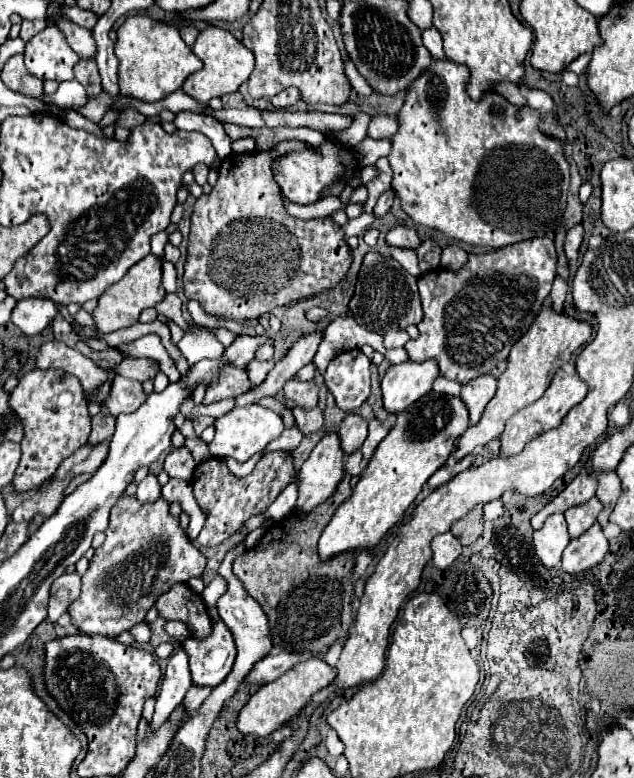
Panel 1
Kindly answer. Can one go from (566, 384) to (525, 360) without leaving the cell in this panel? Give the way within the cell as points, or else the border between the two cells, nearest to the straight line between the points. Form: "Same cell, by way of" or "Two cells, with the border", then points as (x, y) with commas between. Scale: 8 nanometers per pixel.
Two cells, with the border (500, 438), (505, 430), (507, 421), (515, 413), (523, 409), (523, 407), (537, 401), (547, 390), (547, 387), (549, 387), (552, 376), (560, 369)

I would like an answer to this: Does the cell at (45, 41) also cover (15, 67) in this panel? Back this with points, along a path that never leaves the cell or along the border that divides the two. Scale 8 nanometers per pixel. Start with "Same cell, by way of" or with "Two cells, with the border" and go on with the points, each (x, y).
Two cells, with the border (23, 53), (25, 56), (25, 65), (27, 66), (27, 71), (35, 75), (35, 77), (40, 77), (42, 80), (44, 80)

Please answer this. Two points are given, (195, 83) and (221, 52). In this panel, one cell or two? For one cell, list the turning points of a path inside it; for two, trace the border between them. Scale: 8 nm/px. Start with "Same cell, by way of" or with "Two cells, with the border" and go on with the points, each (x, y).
Same cell, by way of (202, 84)

